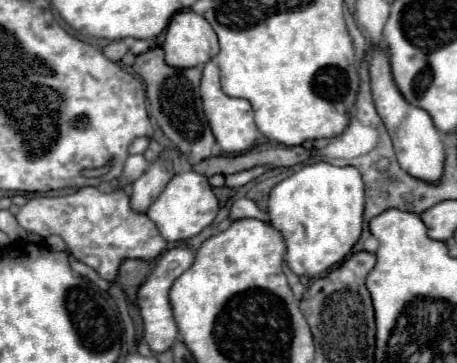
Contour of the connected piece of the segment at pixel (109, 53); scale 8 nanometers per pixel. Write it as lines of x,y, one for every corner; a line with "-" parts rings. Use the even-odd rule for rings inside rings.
114,40
114,42
110,42
108,46
104,46
104,48
102,48
102,52
104,52
104,56
106,56
106,58
110,58
110,60
118,62
118,60
128,52
128,46
126,46
122,40

